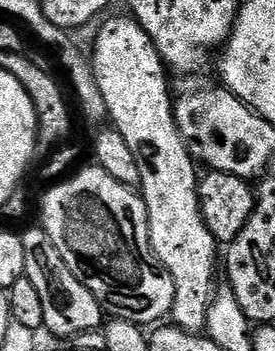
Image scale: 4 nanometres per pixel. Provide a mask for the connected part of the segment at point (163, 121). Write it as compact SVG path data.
M124 16L100 22L101 30L98 31L97 38L93 41L93 53L91 52L93 74L99 83L99 91L103 91L103 103L108 120L113 120L110 121L112 128L118 129L123 139L127 139L127 147L131 147L131 155L135 155L135 163L139 163L139 179L141 180L139 192L141 200L145 203L149 220L151 247L159 263L169 271L175 283L172 324L180 325L181 328L188 329L191 333L201 333L205 329L205 317L208 315L215 286L218 284L219 243L206 227L201 214L197 194L198 166L187 151L177 130L175 97L174 94L169 94L170 74L167 72L165 60L159 55L151 35L143 31L141 24L134 21L132 16Z

